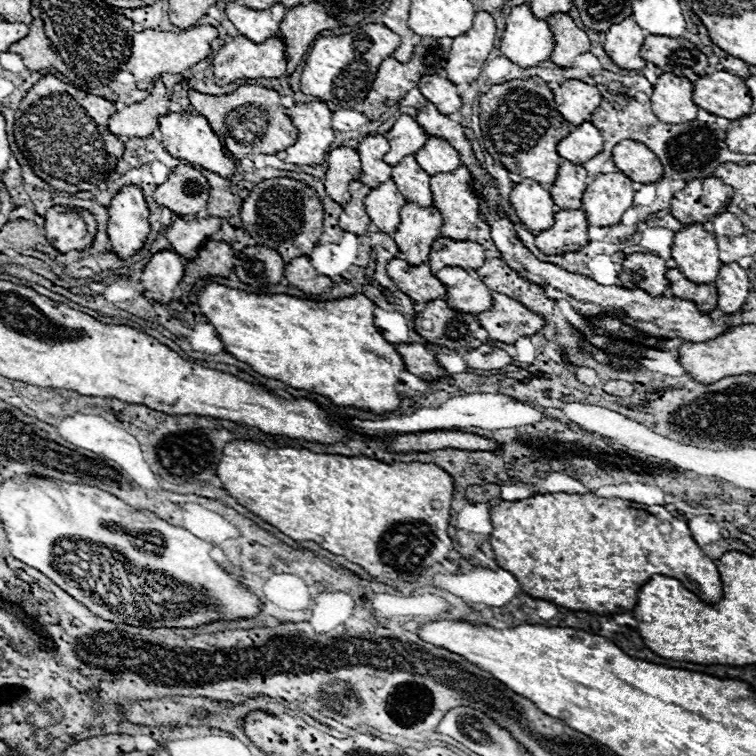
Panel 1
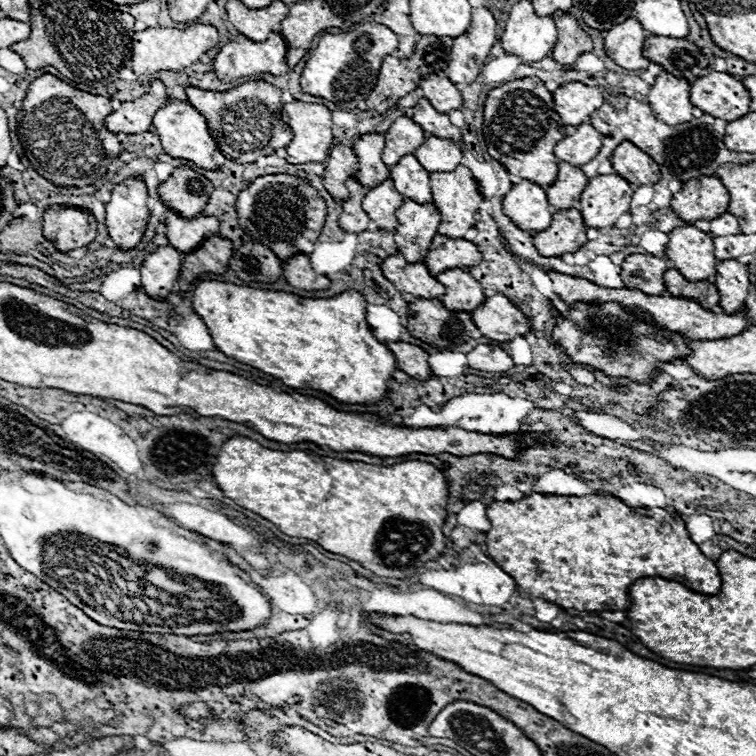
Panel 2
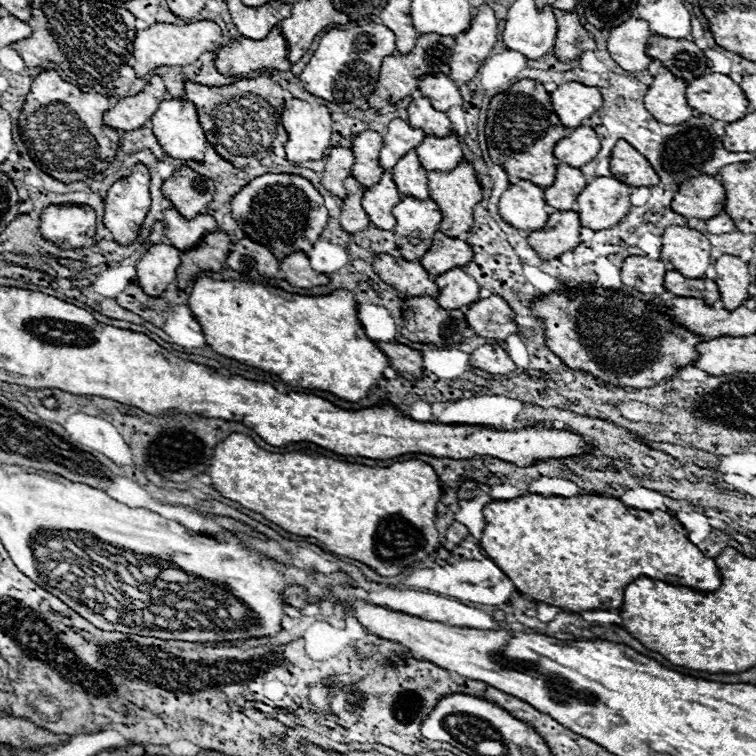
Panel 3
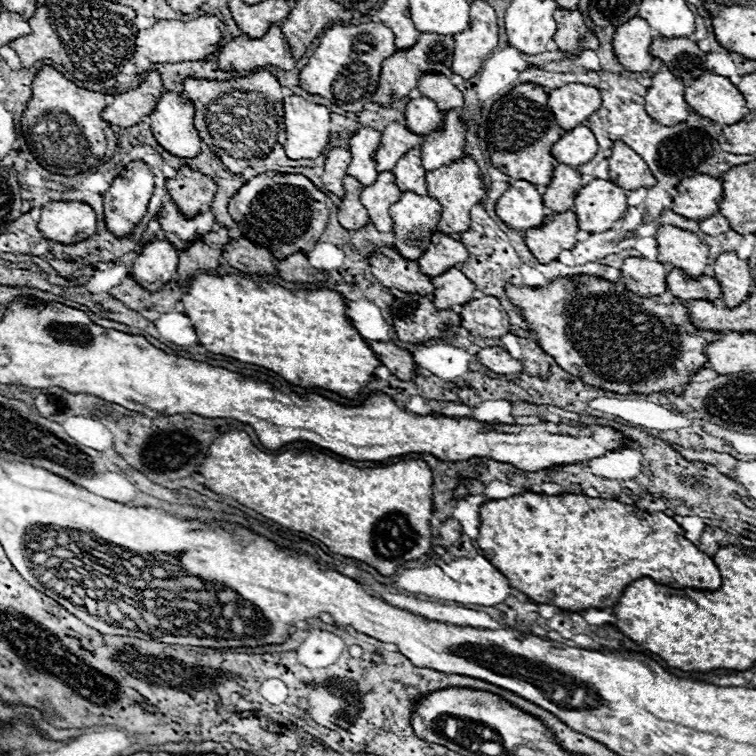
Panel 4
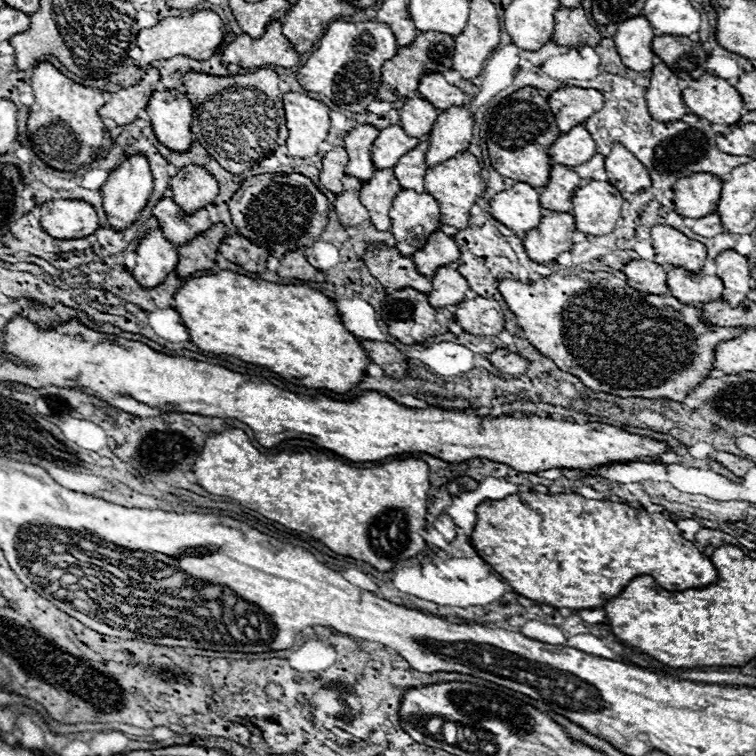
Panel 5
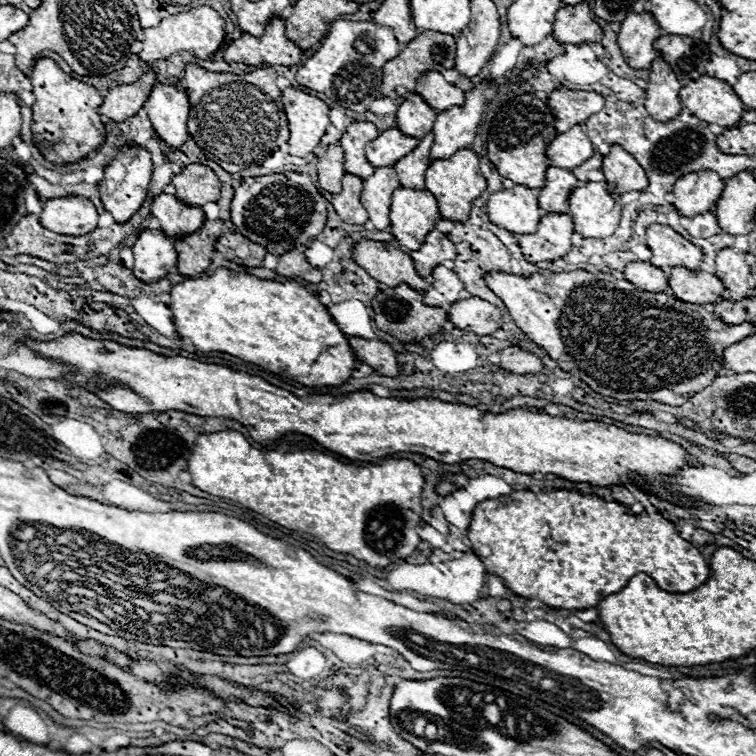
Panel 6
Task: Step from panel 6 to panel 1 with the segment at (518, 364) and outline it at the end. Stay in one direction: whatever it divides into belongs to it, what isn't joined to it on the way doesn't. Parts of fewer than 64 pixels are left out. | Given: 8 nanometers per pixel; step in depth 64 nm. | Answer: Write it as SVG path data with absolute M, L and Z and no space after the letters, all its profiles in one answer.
M482 344L482 346L478 346L476 350L466 352L466 354L464 354L464 362L466 362L468 368L500 370L500 368L512 364L512 358L510 358L504 350L500 350L500 348L496 348L496 346L486 346L486 344Z

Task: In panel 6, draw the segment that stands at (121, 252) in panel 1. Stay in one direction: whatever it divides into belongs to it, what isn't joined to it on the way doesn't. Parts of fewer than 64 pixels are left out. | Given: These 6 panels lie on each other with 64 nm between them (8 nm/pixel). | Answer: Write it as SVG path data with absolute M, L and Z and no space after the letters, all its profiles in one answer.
M126 144L122 146L114 160L110 160L104 168L104 178L98 182L98 190L102 196L102 204L104 208L114 216L116 222L124 224L128 222L128 218L134 216L134 212L140 208L140 204L146 198L148 186L150 186L150 178L152 178L152 160L150 160L150 152L138 144Z

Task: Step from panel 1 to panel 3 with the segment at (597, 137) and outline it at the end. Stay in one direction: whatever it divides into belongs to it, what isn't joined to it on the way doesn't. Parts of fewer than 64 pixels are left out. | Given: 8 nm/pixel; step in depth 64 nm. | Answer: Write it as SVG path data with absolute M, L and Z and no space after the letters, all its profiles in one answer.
M588 126L574 128L574 132L554 146L554 156L572 168L580 168L596 158L600 150L600 140L596 132Z

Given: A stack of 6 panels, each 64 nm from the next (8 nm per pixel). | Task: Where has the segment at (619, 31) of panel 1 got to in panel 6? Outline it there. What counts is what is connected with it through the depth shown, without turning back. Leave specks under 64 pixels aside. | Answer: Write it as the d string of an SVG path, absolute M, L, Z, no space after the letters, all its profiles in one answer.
M648 12L628 14L618 32L618 44L624 52L626 64L640 70L650 68L650 64L660 56L654 48L654 40L660 36L660 26L652 20L652 16L648 16Z

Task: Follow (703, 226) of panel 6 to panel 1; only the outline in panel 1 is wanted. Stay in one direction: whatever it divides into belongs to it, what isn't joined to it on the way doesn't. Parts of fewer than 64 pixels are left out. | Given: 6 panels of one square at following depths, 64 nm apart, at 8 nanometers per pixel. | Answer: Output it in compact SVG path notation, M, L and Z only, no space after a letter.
M730 212L716 216L712 220L712 224L714 224L714 236L742 236L742 234L746 234L746 228L742 226L742 222Z

